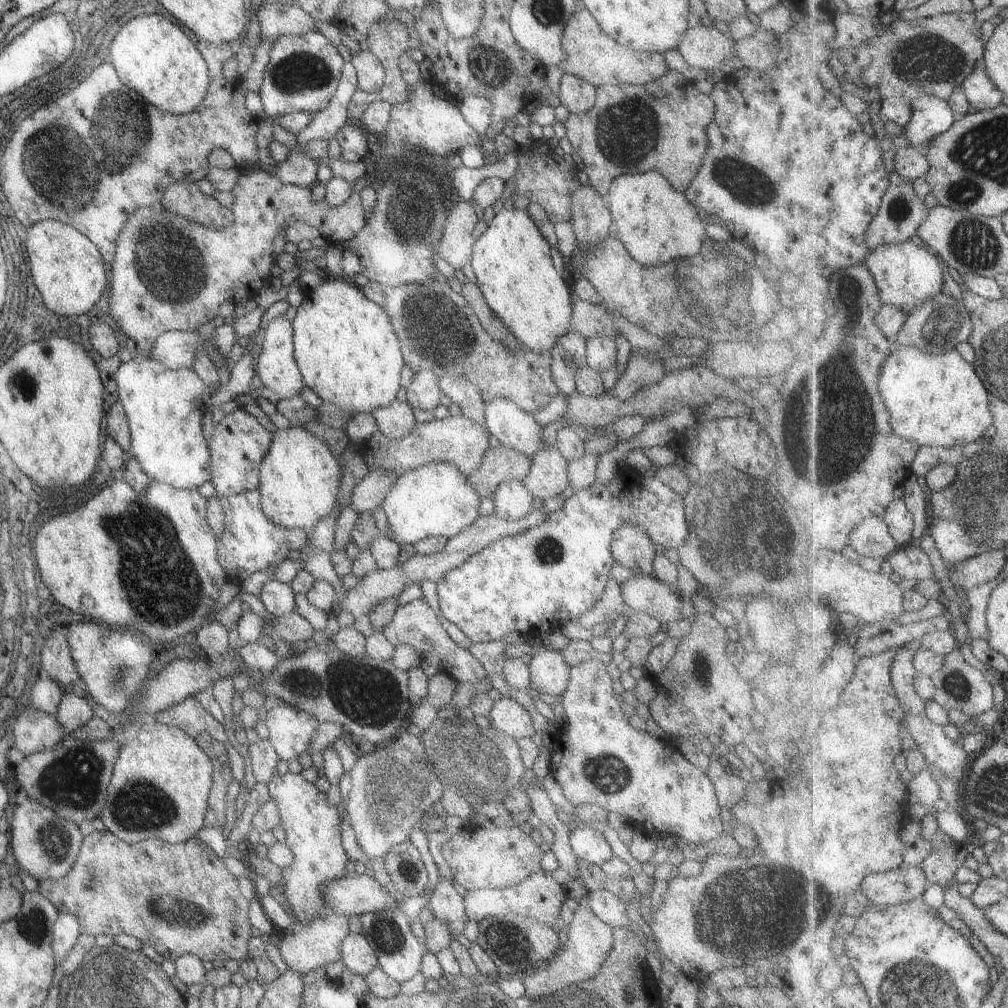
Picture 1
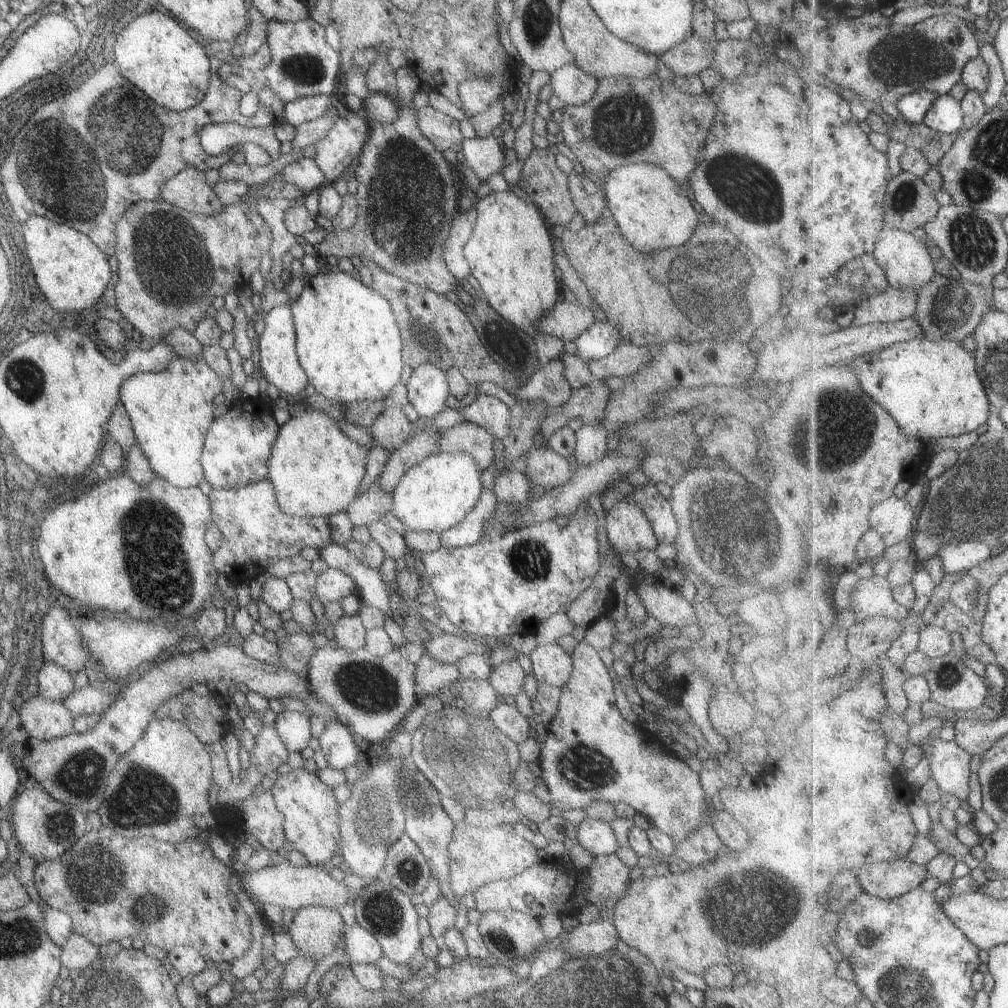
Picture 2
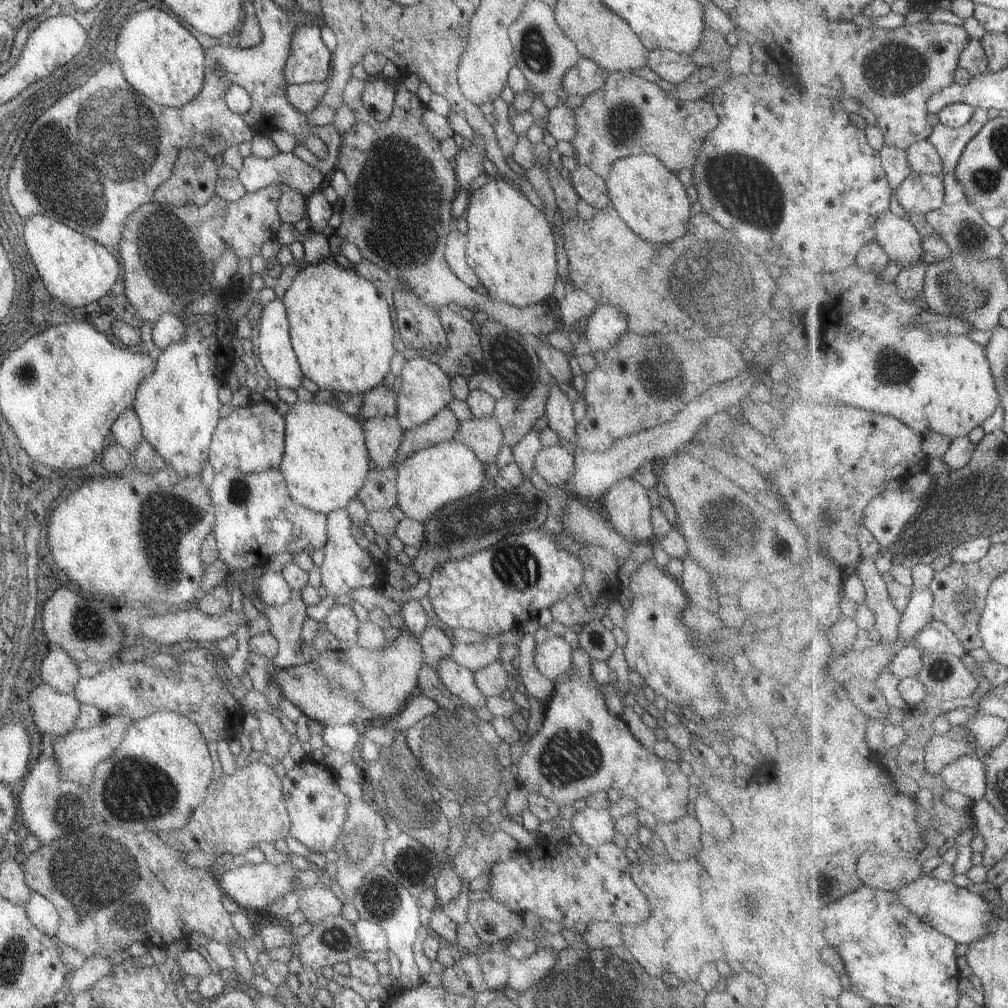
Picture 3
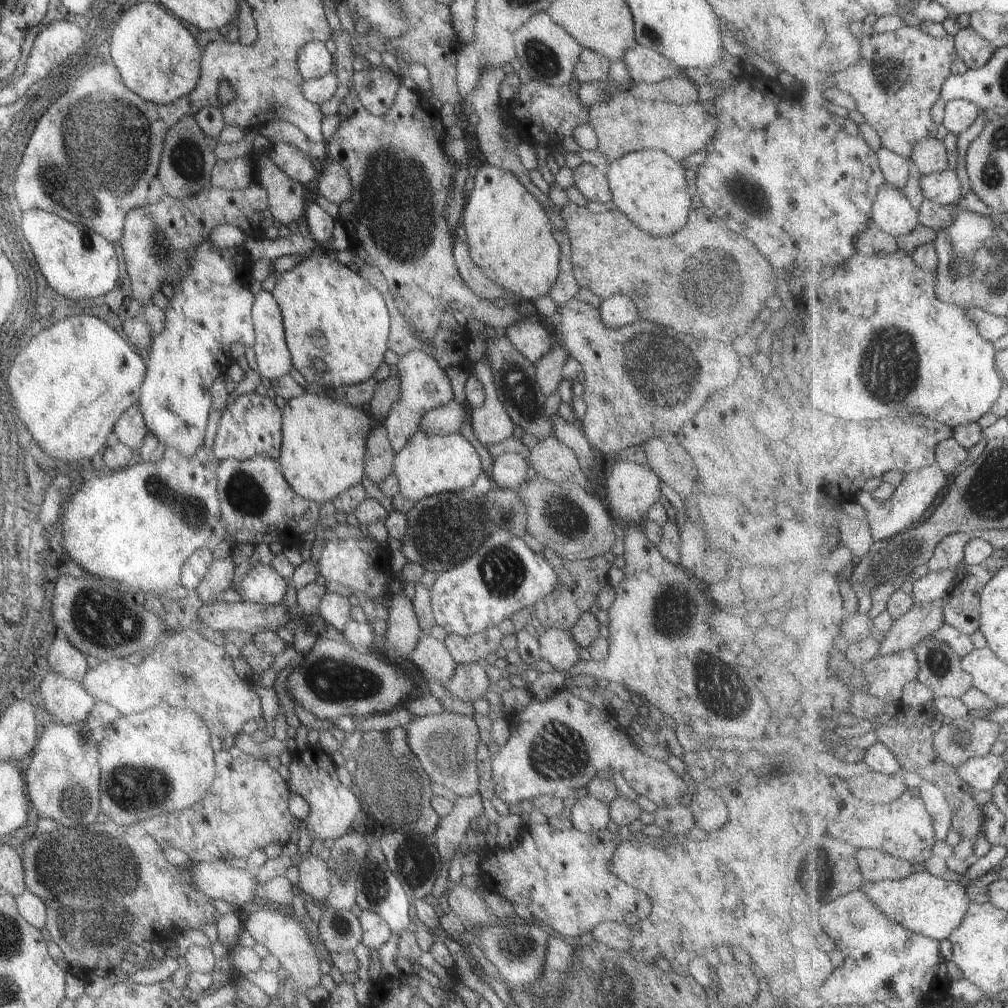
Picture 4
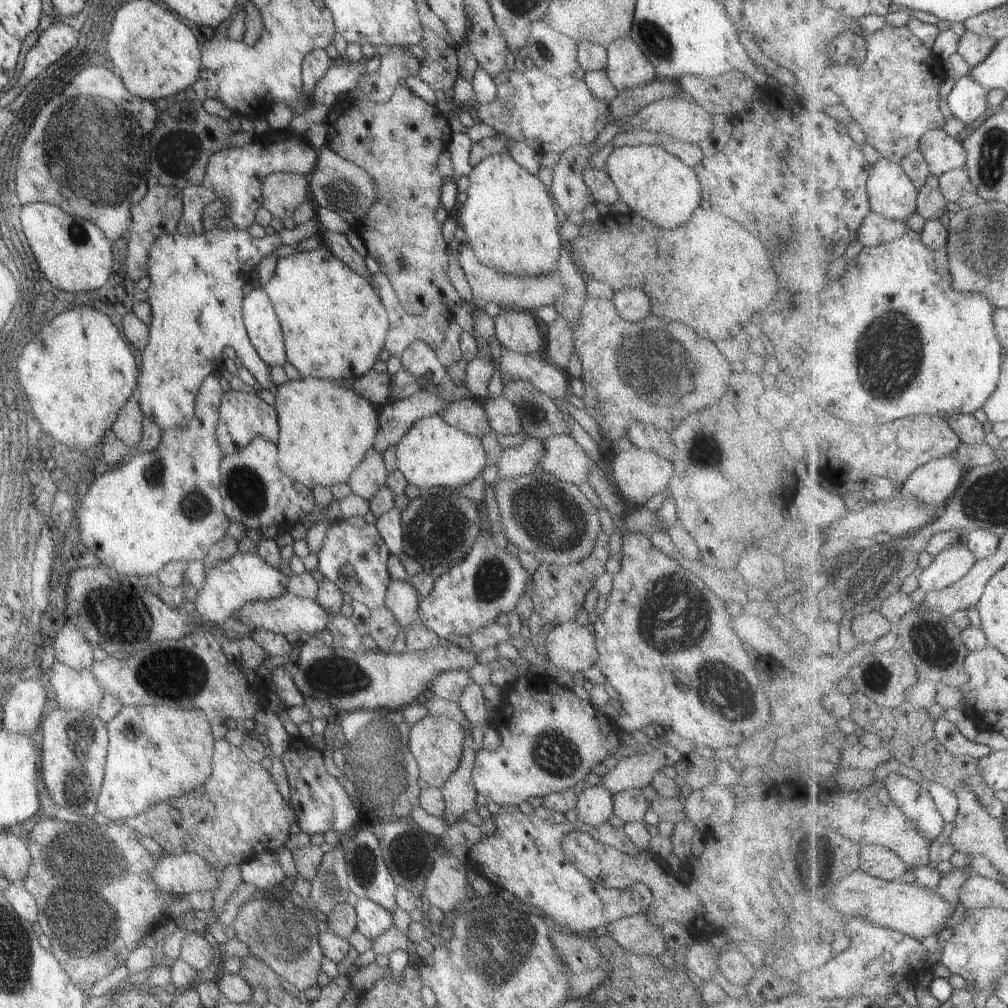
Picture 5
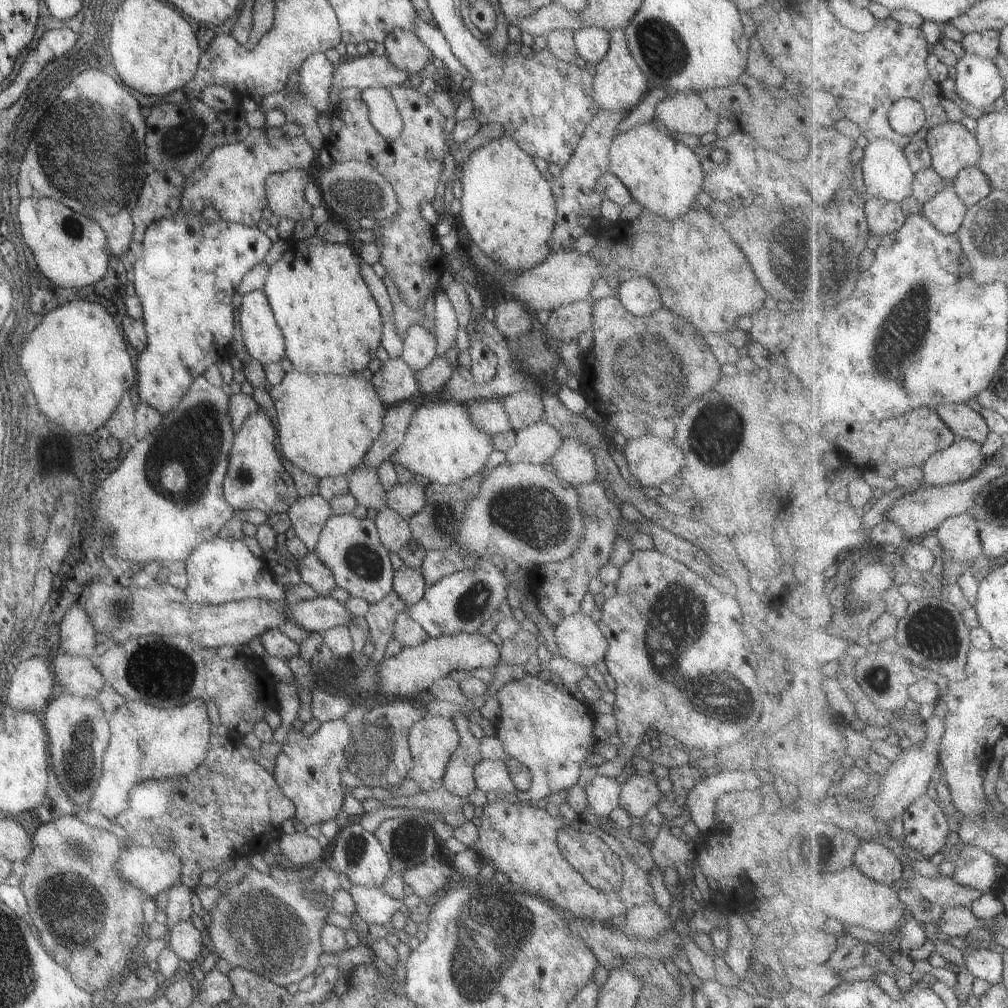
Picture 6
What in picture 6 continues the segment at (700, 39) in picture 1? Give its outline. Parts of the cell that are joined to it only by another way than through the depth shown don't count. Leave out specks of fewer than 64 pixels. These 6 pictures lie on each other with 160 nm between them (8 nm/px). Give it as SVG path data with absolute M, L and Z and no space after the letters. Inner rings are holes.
M622 29L610 32L607 52L597 64L594 64L590 87L590 97L599 111L629 112L649 90L646 76L642 74L630 55Z

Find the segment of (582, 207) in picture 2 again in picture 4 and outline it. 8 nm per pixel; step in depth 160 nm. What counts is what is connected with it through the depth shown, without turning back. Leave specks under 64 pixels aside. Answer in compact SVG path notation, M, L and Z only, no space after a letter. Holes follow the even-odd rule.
M582 162L572 170L572 181L580 193L581 201L606 203L612 200L606 176L594 165Z

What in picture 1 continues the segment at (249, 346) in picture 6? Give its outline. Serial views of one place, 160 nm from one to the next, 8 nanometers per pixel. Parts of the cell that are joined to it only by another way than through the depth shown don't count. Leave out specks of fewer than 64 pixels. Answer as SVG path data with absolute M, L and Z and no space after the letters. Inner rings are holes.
M284 314L273 318L265 326L255 366L254 374L260 378L265 387L269 388L271 392L275 392L279 399L293 397L299 394L299 391L303 388L304 384L292 353L292 326L284 317Z

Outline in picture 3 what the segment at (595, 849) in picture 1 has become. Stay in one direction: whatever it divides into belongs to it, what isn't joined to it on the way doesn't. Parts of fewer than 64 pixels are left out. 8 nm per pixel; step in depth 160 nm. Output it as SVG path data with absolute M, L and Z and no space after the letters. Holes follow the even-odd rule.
M585 807L575 811L569 822L572 831L587 846L595 848L613 838L614 824L605 809Z

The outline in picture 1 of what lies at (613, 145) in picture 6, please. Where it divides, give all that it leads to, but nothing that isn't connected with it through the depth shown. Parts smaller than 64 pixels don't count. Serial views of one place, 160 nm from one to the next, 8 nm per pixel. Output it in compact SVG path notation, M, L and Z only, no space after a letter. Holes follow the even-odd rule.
M657 172L616 176L608 186L605 201L612 220L613 234L625 246L631 258L641 266L659 266L673 258L693 256L699 252L701 242L707 238L703 228L705 224L697 215L698 211L684 197L684 193L679 194L677 190L673 190Z

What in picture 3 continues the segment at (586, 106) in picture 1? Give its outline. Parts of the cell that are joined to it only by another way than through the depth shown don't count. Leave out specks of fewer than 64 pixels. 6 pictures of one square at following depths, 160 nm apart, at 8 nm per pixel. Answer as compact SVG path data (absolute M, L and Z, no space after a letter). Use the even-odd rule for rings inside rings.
M579 57L561 77L560 89L564 95L578 94L585 98L604 83L606 73L592 60Z

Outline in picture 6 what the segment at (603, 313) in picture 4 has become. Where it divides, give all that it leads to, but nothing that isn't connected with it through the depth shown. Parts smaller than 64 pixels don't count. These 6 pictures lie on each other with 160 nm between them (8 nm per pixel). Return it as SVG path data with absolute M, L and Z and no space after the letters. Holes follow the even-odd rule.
M645 277L621 281L616 289L616 297L619 304L636 317L644 317L661 308L657 289Z

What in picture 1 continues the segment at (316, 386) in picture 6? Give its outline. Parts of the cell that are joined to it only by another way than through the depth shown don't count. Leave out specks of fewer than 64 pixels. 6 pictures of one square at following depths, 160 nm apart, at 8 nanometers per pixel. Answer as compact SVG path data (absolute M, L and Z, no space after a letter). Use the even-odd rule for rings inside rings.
M290 425L289 428L278 428L265 453L258 464L258 483L256 486L259 493L259 508L274 525L284 529L308 530L334 508L337 486L340 484L342 463L339 458L333 458L329 448L319 438L314 438L305 428Z

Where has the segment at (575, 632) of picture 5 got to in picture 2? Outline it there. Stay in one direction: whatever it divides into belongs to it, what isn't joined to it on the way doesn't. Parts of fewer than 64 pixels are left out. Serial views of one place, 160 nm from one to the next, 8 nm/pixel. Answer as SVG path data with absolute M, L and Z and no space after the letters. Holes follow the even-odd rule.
M556 643L537 645L528 657L531 663L530 676L539 683L561 688L569 678L572 669L570 656Z

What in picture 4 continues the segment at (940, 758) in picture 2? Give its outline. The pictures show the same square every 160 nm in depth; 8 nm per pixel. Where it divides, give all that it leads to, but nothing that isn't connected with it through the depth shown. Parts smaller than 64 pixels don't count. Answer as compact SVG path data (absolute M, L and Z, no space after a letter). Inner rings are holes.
M989 753L984 757L975 757L957 767L958 775L975 791L993 792L1000 774L1006 767L1006 760L1001 755Z

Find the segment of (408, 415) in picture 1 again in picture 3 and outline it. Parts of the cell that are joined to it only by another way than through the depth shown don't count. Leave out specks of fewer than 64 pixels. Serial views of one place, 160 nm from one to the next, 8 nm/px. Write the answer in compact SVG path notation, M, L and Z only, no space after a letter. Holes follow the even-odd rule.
M393 415L364 419L362 431L371 466L377 469L393 466L403 434L397 419Z

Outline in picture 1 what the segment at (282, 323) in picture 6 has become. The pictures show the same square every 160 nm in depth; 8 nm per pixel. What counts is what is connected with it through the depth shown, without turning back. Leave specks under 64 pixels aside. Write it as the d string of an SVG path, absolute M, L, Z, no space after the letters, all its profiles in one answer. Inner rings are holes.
M323 277L323 283L305 292L302 304L291 320L292 353L304 386L310 388L323 402L347 412L370 413L387 406L399 390L400 370L404 362L400 344L385 311L367 300L352 281Z

